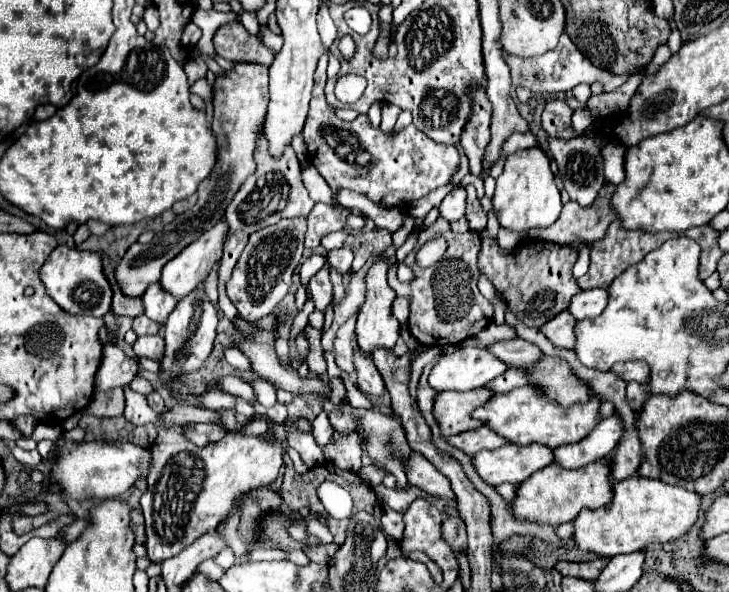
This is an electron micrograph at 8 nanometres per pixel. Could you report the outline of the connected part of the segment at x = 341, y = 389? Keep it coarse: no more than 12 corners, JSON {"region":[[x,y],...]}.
{"region":[[340,376],[330,380],[332,388],[329,399],[338,405],[346,394]]}

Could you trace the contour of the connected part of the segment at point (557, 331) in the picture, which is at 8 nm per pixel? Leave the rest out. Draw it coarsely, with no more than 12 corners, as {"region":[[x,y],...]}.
{"region":[[570,312],[548,320],[540,332],[556,348],[574,346]]}

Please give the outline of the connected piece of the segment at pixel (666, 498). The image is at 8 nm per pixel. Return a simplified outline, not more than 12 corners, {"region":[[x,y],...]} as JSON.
{"region":[[650,478],[572,522],[578,550],[618,556],[684,536],[700,494]]}

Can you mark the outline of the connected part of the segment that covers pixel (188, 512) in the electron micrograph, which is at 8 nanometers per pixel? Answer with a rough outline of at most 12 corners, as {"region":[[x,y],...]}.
{"region":[[146,396],[126,420],[156,424],[140,500],[152,562],[216,530],[278,478],[286,446],[226,434],[198,448]]}

